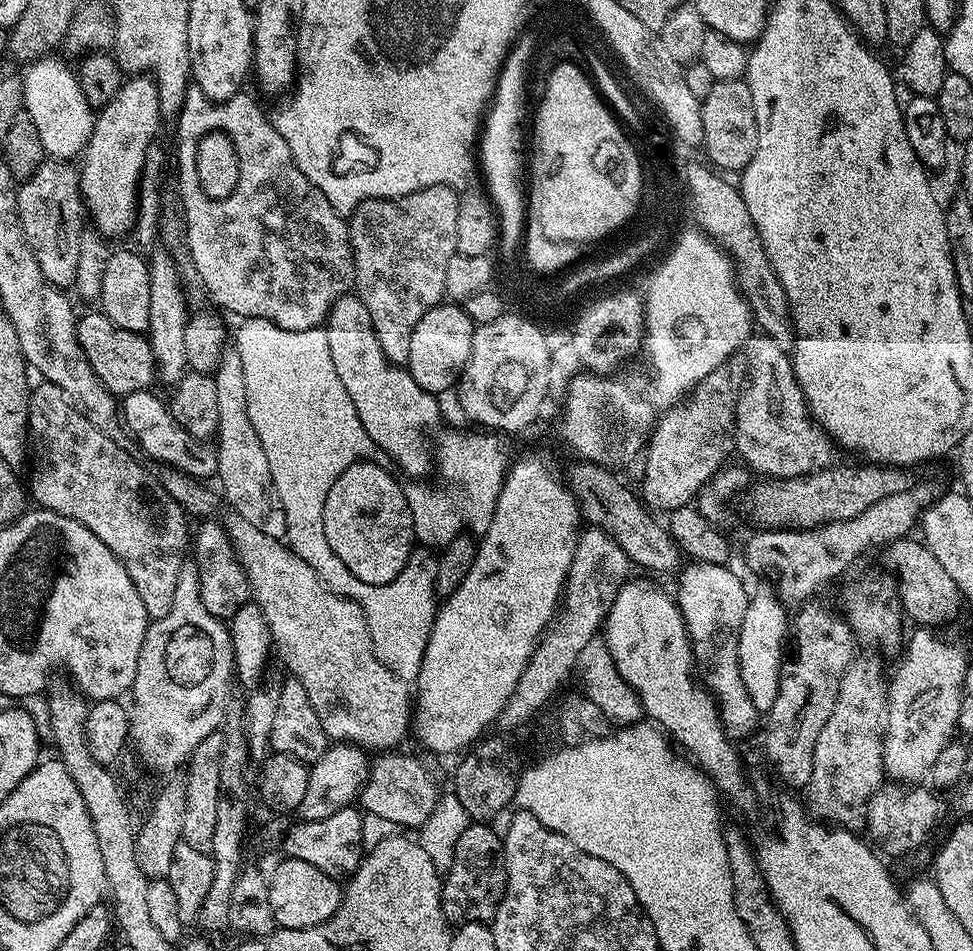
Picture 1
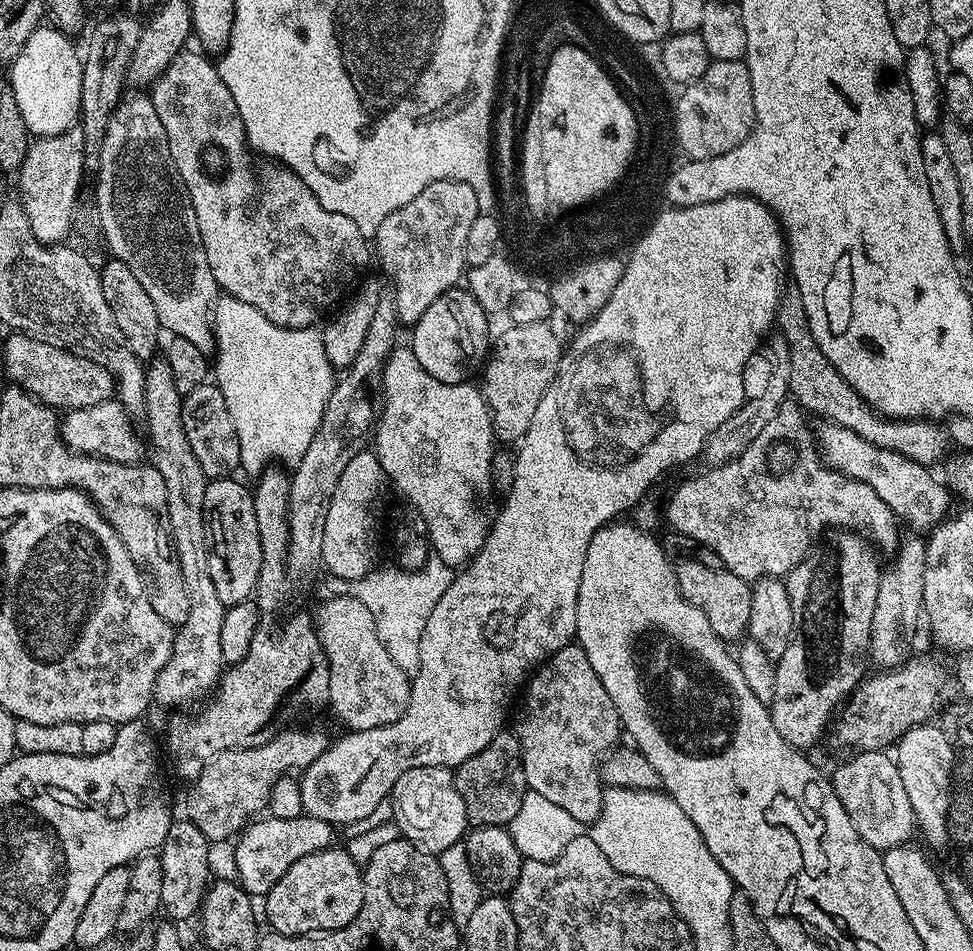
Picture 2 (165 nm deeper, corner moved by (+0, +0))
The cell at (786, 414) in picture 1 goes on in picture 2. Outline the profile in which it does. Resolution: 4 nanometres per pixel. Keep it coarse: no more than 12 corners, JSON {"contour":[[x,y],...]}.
{"contour":[[815,429],[821,460],[858,480],[912,530],[949,515],[923,464],[854,430]]}

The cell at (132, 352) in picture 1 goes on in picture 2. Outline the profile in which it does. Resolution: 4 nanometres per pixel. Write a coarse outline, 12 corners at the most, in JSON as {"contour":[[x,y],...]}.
{"contour":[[12,330],[4,372],[57,410],[117,395],[106,366]]}

